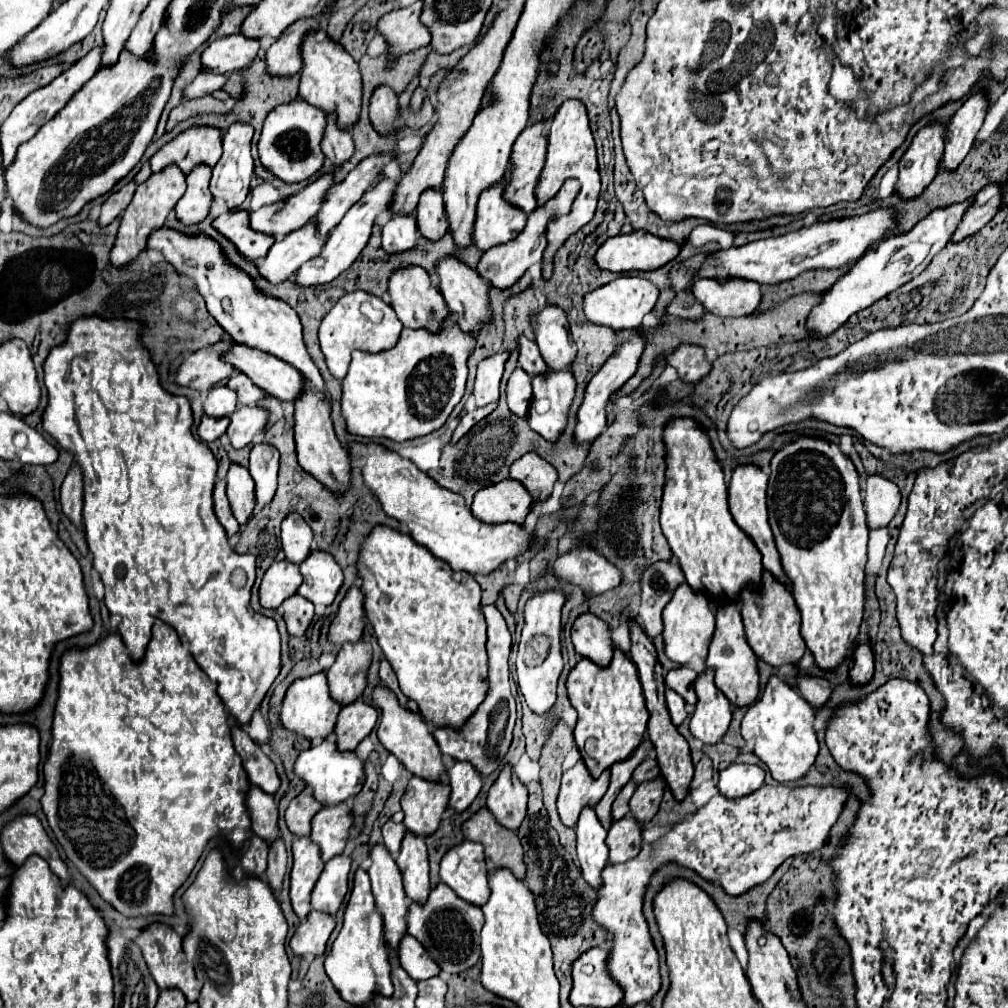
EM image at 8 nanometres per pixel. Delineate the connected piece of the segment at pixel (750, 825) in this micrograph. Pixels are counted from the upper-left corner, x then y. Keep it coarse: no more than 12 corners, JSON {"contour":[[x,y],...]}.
{"contour":[[834,786],[718,794],[636,858],[604,868],[594,920],[614,936],[622,1004],[662,986],[642,914],[666,864],[740,896],[822,848]]}

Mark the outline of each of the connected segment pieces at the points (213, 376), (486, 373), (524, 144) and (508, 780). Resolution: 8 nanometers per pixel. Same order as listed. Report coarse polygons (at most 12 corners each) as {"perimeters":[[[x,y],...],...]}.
{"perimeters":[[[234,342],[184,358],[176,384],[206,392],[236,374],[220,358]],[[508,352],[478,364],[474,398],[486,406],[500,398]],[[546,122],[524,128],[510,154],[502,196],[524,214],[536,208]],[[504,766],[488,810],[516,832],[526,818],[526,786]]]}

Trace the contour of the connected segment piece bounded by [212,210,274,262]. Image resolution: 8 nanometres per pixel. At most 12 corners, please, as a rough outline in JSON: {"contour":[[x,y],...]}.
{"contour":[[248,212],[212,222],[248,262],[264,258],[272,238],[248,230]]}

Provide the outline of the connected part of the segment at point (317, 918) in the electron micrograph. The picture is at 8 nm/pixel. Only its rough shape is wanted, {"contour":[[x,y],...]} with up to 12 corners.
{"contour":[[312,910],[290,940],[298,956],[322,954],[336,922]]}

